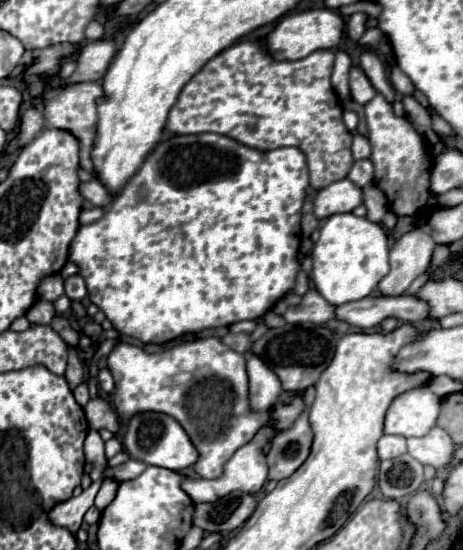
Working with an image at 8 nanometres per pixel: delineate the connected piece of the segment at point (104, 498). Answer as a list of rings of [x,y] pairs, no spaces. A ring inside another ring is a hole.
[[[105,480],[103,486],[101,486],[101,490],[99,490],[99,494],[97,494],[97,498],[95,498],[97,510],[103,512],[113,502],[115,494],[117,494],[117,484],[113,480]]]

